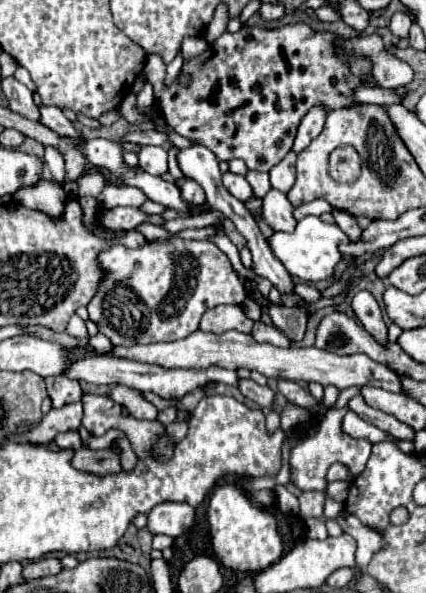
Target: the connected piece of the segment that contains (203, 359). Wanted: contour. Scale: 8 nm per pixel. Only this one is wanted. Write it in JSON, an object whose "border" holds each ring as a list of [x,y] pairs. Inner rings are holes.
{"border":[[[195,331],[185,339],[173,343],[151,343],[151,345],[133,345],[133,347],[113,347],[111,357],[139,361],[139,363],[153,363],[159,367],[173,367],[173,369],[205,369],[205,367],[223,367],[223,369],[241,369],[247,367],[251,371],[259,371],[265,377],[281,377],[289,381],[315,381],[325,385],[335,385],[337,389],[347,387],[381,387],[393,393],[405,393],[401,385],[401,377],[391,367],[385,367],[367,355],[333,355],[331,351],[321,351],[317,347],[275,347],[269,343],[257,343],[251,335],[241,331],[225,331],[221,335]]]}

